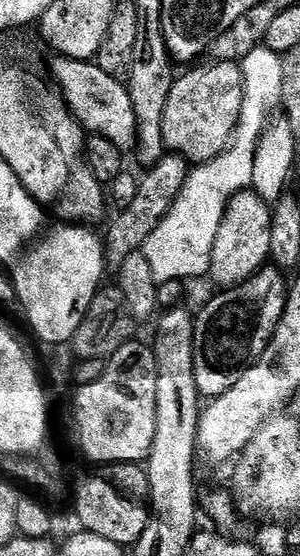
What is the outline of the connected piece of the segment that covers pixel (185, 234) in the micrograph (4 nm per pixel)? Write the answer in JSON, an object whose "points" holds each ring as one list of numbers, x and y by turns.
{"points":[[267,47,250,51,250,55,244,57,244,110,240,112,240,127,236,136,217,157,189,168,186,183,182,191,178,191,178,199,174,199,166,219,154,227,150,239,146,239,144,244,142,251,157,283,184,283,187,277,208,273,214,239,218,239,218,227,222,227,226,207,234,195,245,192,251,186,255,149,270,122,270,115,275,114,281,104,283,61,281,54]]}

